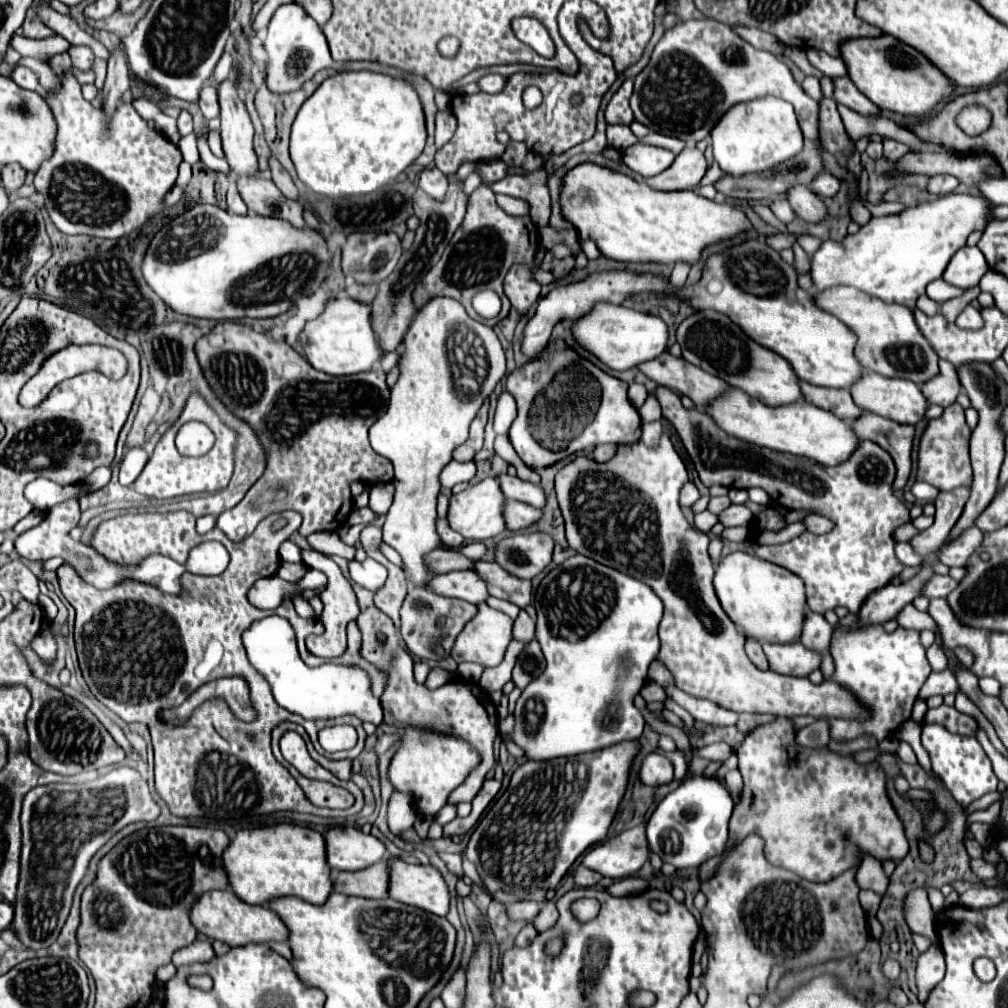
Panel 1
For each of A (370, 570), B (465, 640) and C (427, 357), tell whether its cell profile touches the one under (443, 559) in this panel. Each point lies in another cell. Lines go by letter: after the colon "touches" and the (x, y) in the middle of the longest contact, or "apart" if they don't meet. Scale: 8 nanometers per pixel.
A: apart
B: apart
C: touches (426, 563)

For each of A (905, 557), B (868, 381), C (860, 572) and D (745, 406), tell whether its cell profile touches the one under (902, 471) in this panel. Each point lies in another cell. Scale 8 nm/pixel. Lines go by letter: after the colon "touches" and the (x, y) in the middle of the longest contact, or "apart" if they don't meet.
A: apart
B: touches (889, 418)
C: touches (885, 450)
D: touches (855, 431)

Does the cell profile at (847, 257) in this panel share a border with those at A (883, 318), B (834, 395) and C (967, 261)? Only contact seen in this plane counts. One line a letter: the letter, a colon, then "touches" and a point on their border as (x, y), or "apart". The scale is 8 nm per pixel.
A: touches (867, 294)
B: apart
C: touches (950, 258)

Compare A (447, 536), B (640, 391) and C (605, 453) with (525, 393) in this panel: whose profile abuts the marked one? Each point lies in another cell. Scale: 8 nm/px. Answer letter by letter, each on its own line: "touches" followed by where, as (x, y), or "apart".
A: apart
B: touches (629, 399)
C: touches (604, 443)

